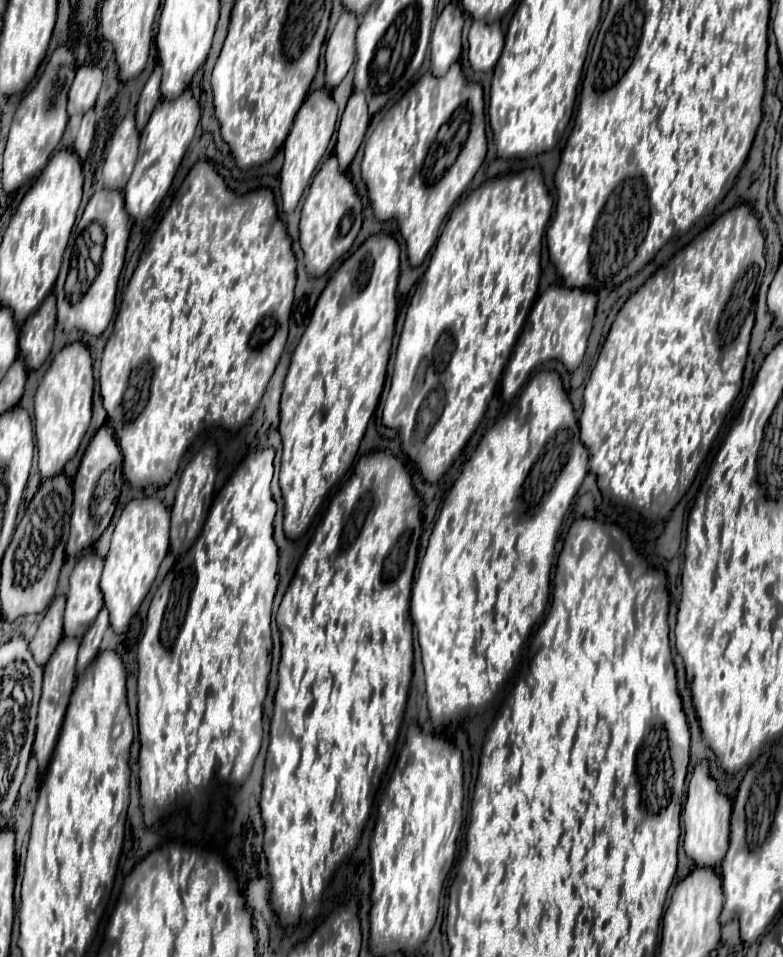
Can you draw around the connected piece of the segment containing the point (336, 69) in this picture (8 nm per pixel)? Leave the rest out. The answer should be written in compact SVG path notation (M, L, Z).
M343 12L335 30L327 40L327 50L325 50L327 90L337 88L355 62L355 32L357 32L355 14Z

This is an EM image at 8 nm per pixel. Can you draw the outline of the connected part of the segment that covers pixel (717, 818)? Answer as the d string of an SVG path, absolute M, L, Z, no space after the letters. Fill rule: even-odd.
M701 762L693 770L693 778L689 782L687 802L683 808L685 822L685 852L695 860L701 868L715 868L723 862L729 846L729 818L731 818L731 800L723 796L717 788L717 782L709 776L707 764Z

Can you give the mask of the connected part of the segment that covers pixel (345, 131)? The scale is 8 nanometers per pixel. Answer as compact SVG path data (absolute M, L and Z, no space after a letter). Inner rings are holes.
M353 92L353 96L347 102L347 108L341 116L339 128L337 128L337 146L335 146L335 156L339 160L341 170L345 172L355 158L367 126L369 126L369 112L367 112L367 102L363 98L363 92Z

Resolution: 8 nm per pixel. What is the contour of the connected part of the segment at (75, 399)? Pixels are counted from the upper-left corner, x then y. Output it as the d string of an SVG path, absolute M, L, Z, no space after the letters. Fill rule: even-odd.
M83 342L65 346L43 376L35 394L35 436L39 448L39 470L43 478L61 474L65 464L77 454L91 422L93 384L93 364Z

